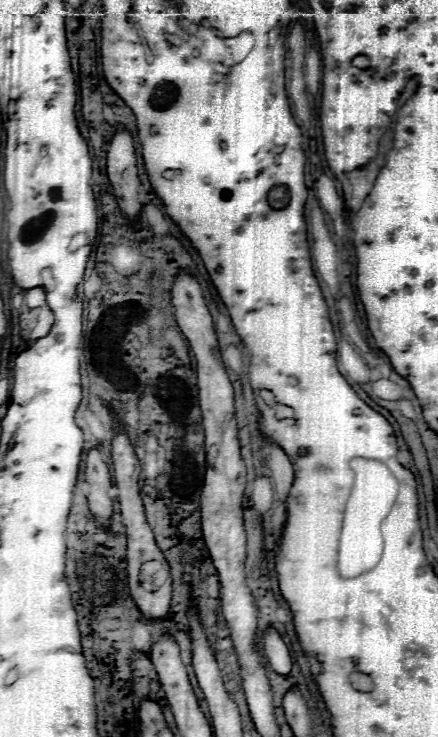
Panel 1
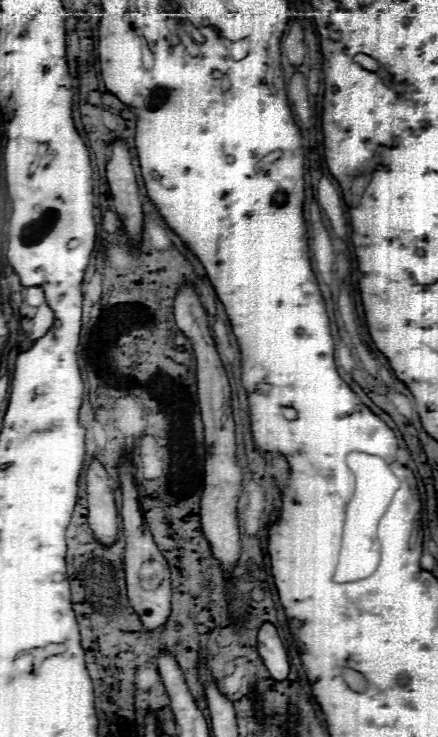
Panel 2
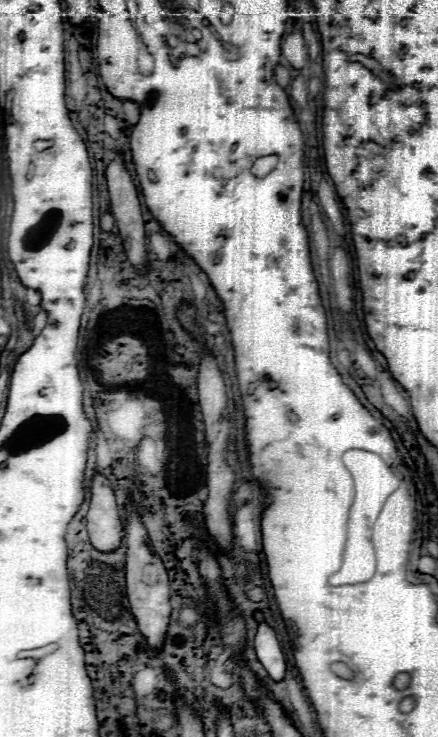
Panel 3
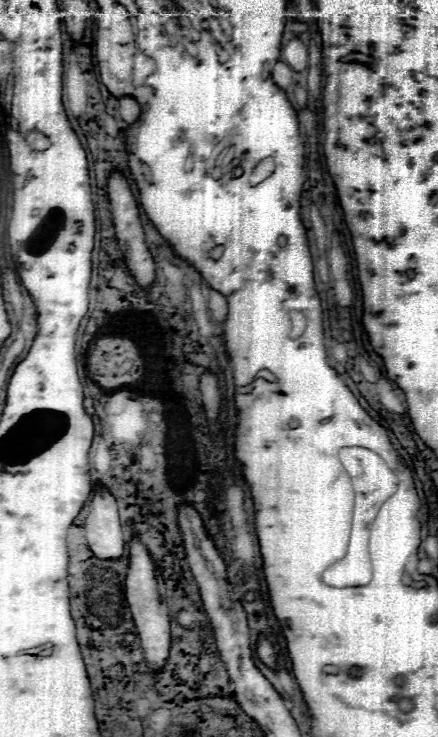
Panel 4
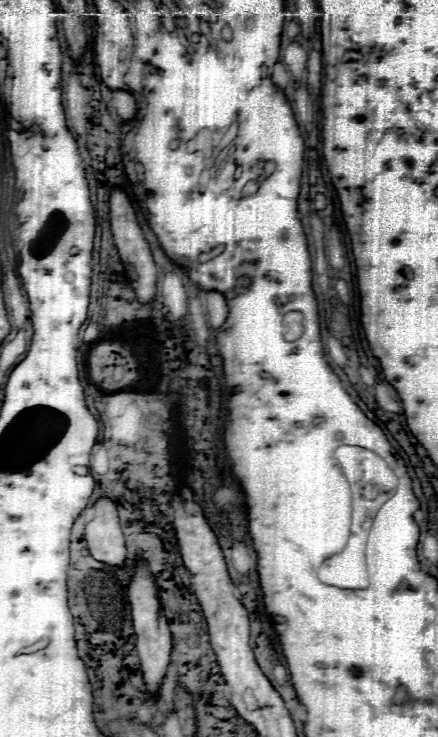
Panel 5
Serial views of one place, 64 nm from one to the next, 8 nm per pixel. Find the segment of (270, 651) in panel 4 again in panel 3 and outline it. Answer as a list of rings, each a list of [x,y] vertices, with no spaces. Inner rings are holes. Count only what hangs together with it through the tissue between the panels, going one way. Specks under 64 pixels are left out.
[[[260,624],[254,648],[256,648],[258,660],[268,670],[270,678],[276,680],[276,674],[284,674],[286,668],[284,668],[282,650],[280,650],[280,644],[278,644],[278,640],[274,636],[274,630],[268,624]]]

